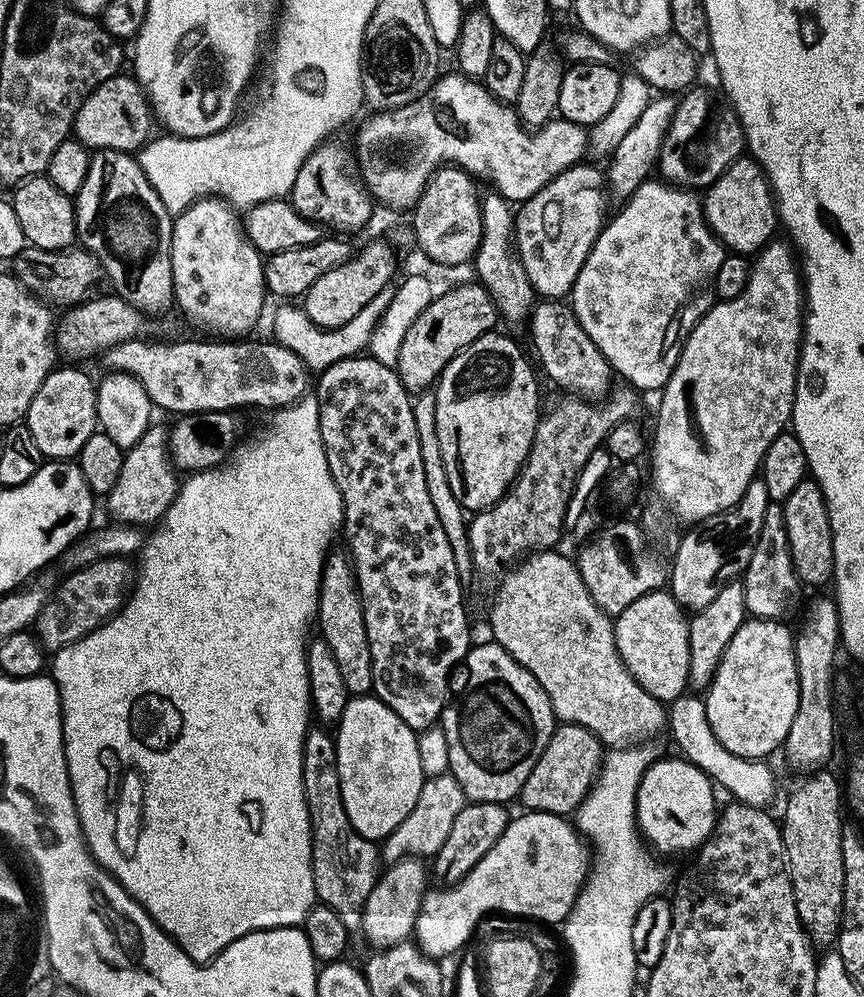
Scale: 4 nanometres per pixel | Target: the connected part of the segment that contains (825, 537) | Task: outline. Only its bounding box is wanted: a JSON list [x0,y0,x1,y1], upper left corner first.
[782,478,834,585]

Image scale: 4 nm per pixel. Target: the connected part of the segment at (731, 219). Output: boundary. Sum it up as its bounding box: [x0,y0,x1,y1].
[702,158,778,254]

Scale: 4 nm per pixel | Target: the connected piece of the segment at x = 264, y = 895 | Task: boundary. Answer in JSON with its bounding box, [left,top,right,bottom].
[50,398,344,962]

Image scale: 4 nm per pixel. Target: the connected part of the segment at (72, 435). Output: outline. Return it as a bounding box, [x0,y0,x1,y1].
[26,366,98,460]

